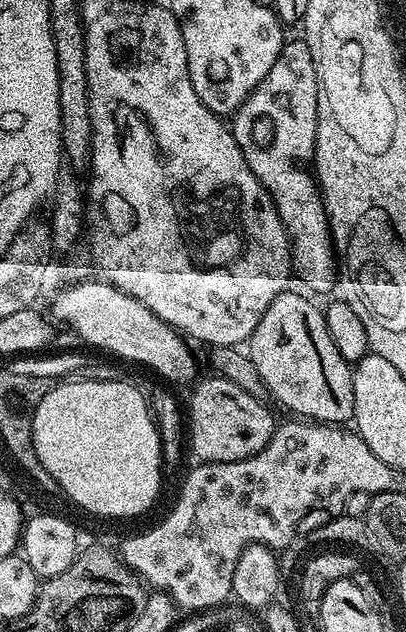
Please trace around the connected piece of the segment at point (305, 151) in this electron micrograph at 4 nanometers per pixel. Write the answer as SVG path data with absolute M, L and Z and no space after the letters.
M287 41L283 45L268 76L260 80L258 87L232 115L232 129L248 168L270 194L290 238L293 273L302 277L307 291L315 290L322 294L333 286L335 289L340 266L336 261L334 237L330 235L322 194L313 173L308 169L314 160L318 127L316 68L305 41L297 41Z

